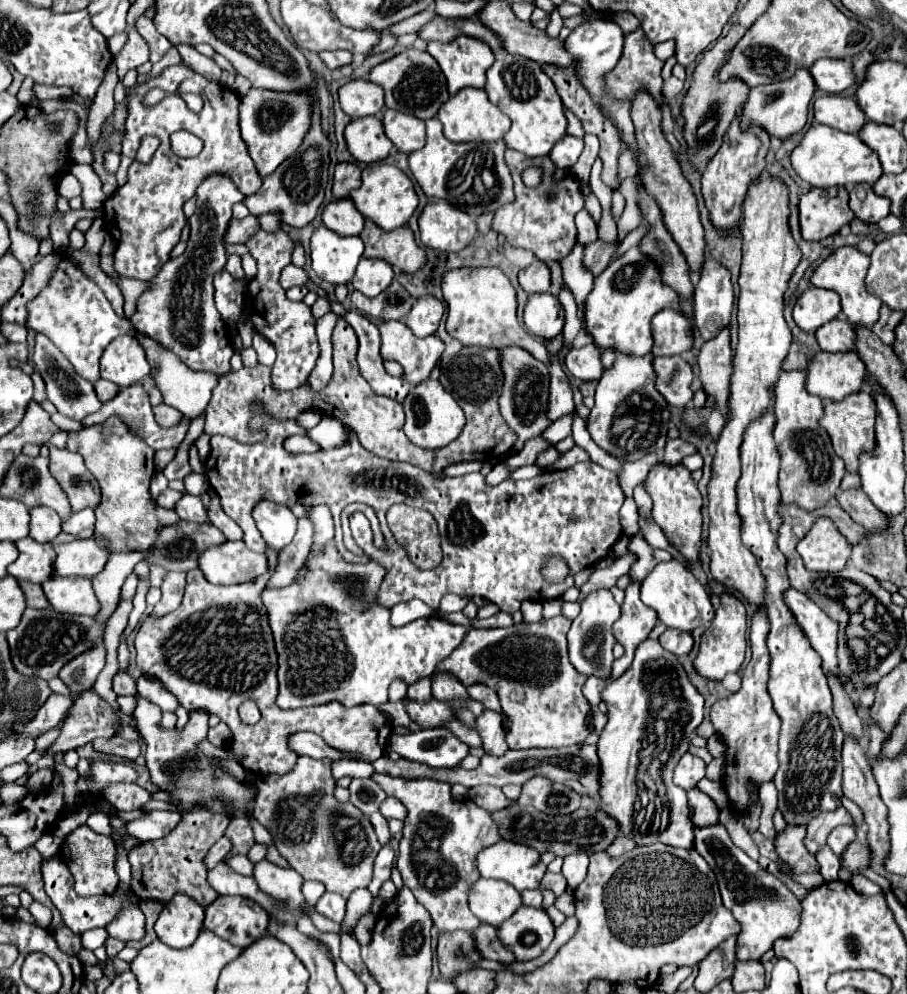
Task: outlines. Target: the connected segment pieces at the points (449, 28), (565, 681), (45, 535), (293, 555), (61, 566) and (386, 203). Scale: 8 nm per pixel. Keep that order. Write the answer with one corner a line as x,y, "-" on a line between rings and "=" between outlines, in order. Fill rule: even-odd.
435,17
431,23
427,23
421,31
419,31
421,39
425,41
441,41
441,43
451,43
455,37
467,35
467,37
475,37
485,41
495,55
505,53
503,41
497,39
497,35
493,35
493,31
489,27
483,27
483,23
479,19
445,19
445,17
=
563,615
543,623
517,623
503,629
473,629
465,643
441,661
437,671
453,671
461,683
487,683
499,695
509,719
507,743
511,749
581,745
589,737
587,715
591,711
581,687
587,677
569,661
567,631
571,621
-
583,677
583,681
581,681
=
33,507
31,511
31,531
29,537
33,537
39,543
51,543
61,533
61,519
55,511
49,511
49,507
=
298,519
295,539
283,551
279,551
277,569
273,571
275,575
269,577
267,587
285,587
293,581
293,575
307,557
311,537
313,537
311,523
307,519
=
77,539
71,543
59,543
53,549
57,553
55,571
61,577
67,577
67,575
93,577
103,569
107,561
107,553
101,551
93,539
=
387,163
367,167
361,175
361,187
353,191
351,199
353,199
355,207
383,231
393,231
393,229
405,227
419,203
411,179
401,169
397,169
395,165
387,165

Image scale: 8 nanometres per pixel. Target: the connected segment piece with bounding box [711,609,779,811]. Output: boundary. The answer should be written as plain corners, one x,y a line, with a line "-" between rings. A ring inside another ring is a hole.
755,609
753,613
753,621
751,621
751,633
749,633
749,639
751,639
751,661
749,665
745,667
743,671
743,685
737,693
733,693
731,697
727,699
721,699
717,701
713,707
711,707
711,723
715,727
715,731
723,737
725,745
727,745
727,767
725,767
725,777
723,777
723,787
727,791
727,797
729,801
733,803
733,807
737,811
743,811
747,809
747,803
749,803
749,783
753,783
755,787
763,781
769,781
773,779
775,771
777,771
777,739
779,739
779,715
775,713
773,709
773,701
767,693
767,681
769,681
769,651
767,651
767,633
769,633
769,619
767,619
767,613
763,609

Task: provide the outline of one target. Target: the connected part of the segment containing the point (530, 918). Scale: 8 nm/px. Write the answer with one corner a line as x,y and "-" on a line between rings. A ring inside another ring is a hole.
523,905
509,921
499,925
497,935
517,961
529,961
543,955
553,941
555,925
543,909

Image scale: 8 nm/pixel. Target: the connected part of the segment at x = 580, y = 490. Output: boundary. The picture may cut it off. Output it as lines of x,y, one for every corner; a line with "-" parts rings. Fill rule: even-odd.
267,419
257,425
265,425
265,441
243,445
223,435
213,435
211,453
205,461
205,475
219,495
223,511
243,529
245,545
257,553
265,551
263,537
251,515
261,501
273,501
289,509
293,505
327,505
335,519
335,543
343,559
353,564
365,564
377,557
389,571
375,597
375,605
385,609
391,609
401,601
421,599
433,611
439,611
441,597
445,593
457,593
467,599
483,597
485,601
495,603
501,611
513,613
519,611
521,601
525,599
545,601
563,595
573,587
573,575
583,567
601,561
621,537
619,509
625,495
617,475
593,461
577,463
563,471
549,471
529,481
507,479
497,487
489,487
481,473
443,477
409,463
381,459
361,447
355,437
351,443
333,451
291,455
285,453
283,439
299,431
297,423
-
305,497
309,497
309,503
299,503
-
355,501
367,503
377,511
385,543
391,551
355,556
343,547
339,515
347,503
-
395,503
429,511
435,517
441,533
443,561
433,571
413,567
405,551
395,543
385,521
385,511
-
549,555
561,555
571,569
571,575
559,585
545,581
539,573
543,559

